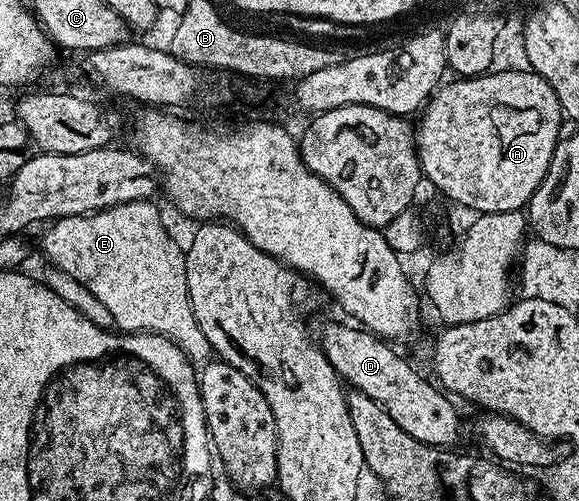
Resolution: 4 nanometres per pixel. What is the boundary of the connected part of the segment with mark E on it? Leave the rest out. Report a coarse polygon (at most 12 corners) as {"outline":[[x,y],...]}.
{"outline":[[150,200],[56,218],[43,251],[120,332],[213,350]]}

